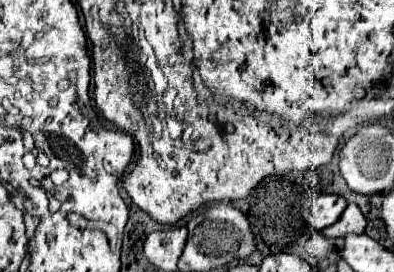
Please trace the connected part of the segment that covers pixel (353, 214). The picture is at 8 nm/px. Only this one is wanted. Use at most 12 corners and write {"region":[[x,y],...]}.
{"region":[[349,203],[335,225],[321,233],[331,239],[363,233],[367,219]]}

